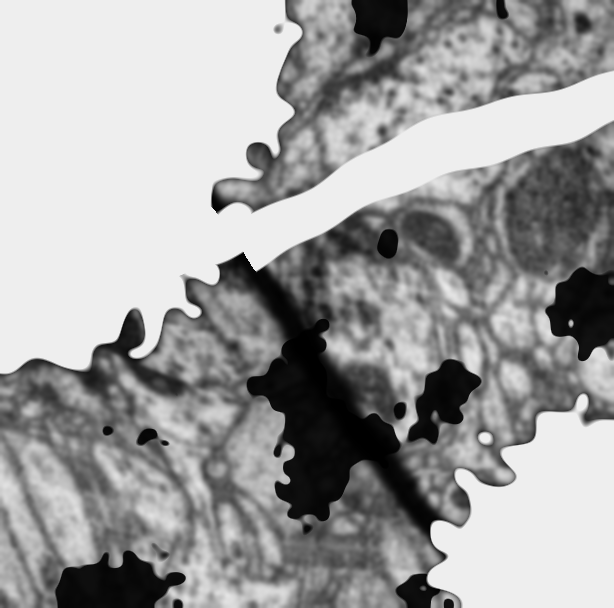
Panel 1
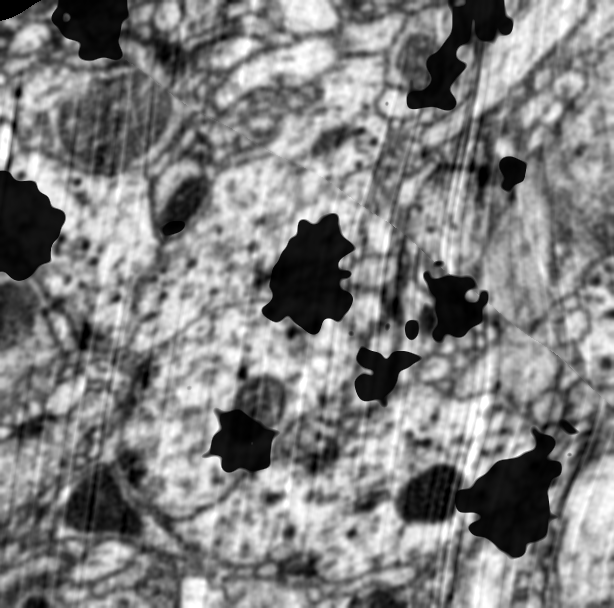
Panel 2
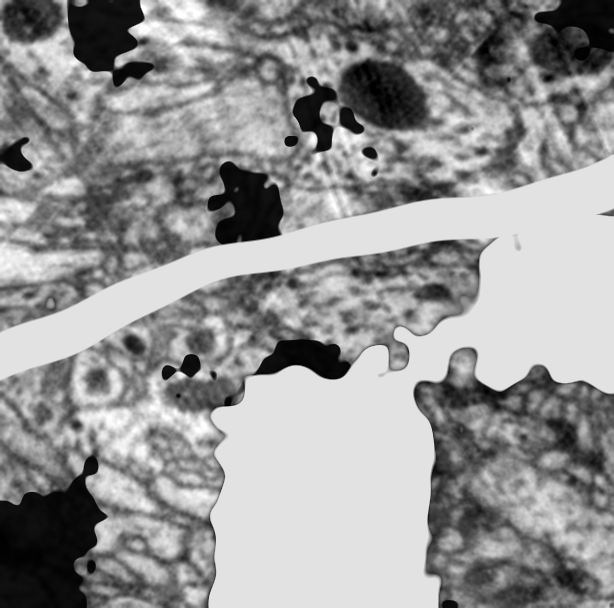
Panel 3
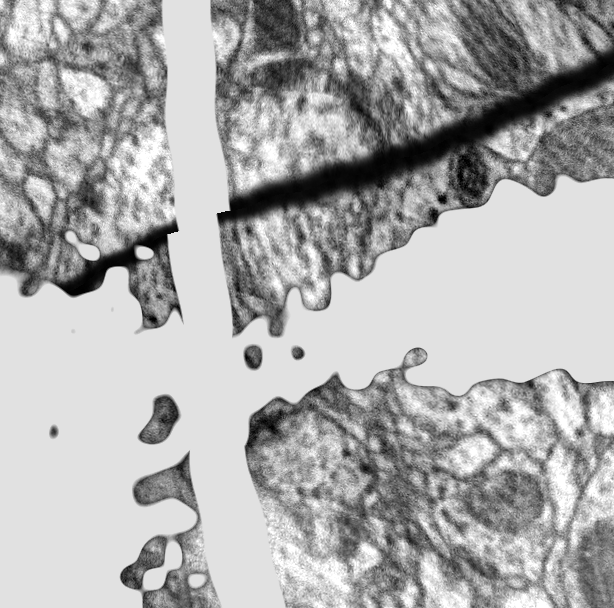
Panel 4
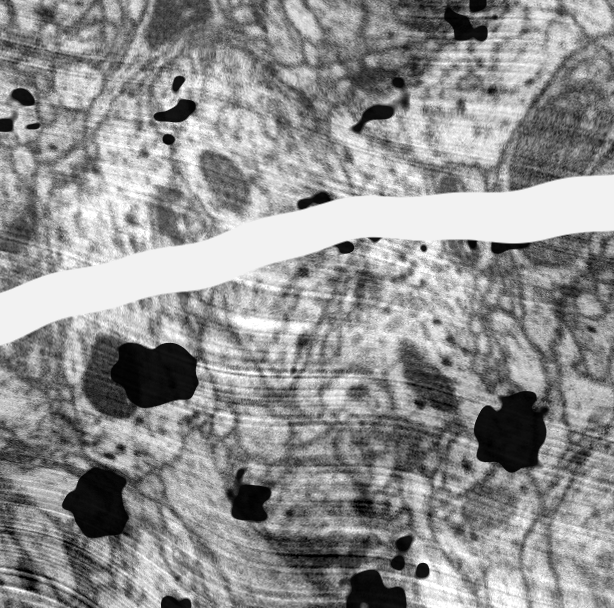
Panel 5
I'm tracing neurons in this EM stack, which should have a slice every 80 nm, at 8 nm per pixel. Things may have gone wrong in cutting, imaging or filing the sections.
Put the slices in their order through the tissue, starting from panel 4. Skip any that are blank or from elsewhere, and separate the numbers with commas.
4, 2, 5, 3, 1

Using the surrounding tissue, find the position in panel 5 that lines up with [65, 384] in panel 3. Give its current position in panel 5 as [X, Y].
[489, 494]

